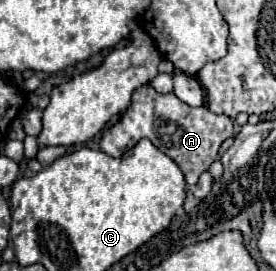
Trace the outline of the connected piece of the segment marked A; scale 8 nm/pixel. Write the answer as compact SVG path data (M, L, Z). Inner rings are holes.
M147 85L135 91L133 105L129 107L129 111L123 113L117 125L103 133L99 147L103 153L111 157L121 157L125 151L135 147L137 141L149 139L159 151L163 151L179 165L179 169L185 175L187 187L193 189L201 173L209 171L211 163L217 161L221 143L233 135L233 121L227 115L215 115L205 105L189 107L183 101L179 101L173 93L159 95L151 85Z

